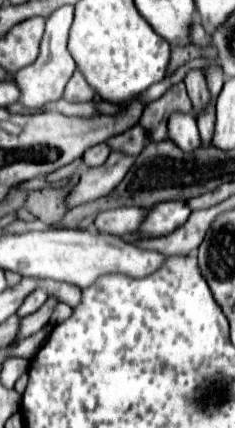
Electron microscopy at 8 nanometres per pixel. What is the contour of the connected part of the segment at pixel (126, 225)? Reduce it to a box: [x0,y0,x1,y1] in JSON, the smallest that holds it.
[94,208,146,236]

